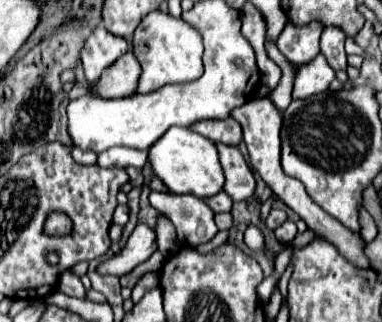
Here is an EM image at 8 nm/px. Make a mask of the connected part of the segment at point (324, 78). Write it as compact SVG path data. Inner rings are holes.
M319 53L309 65L303 65L297 71L293 85L293 99L305 99L325 91L333 79L335 79L335 71L325 61L325 55Z

